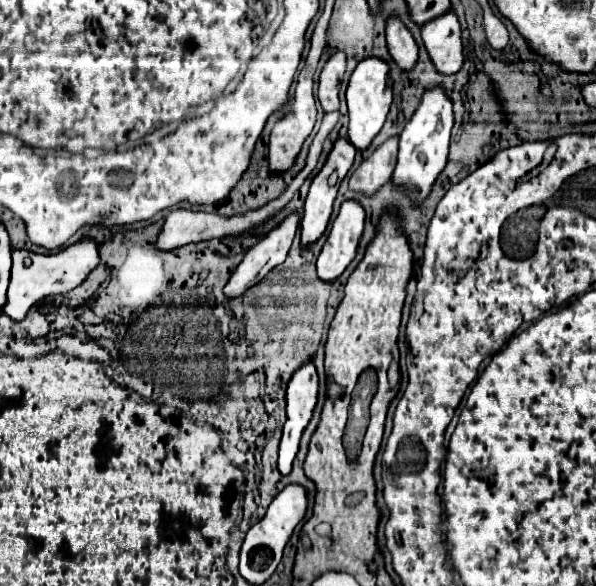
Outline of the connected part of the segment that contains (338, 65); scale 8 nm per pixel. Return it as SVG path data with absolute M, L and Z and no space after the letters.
M336 52L328 58L320 72L320 84L318 84L318 98L324 108L324 112L338 110L338 86L340 86L340 76L346 70L346 54Z

